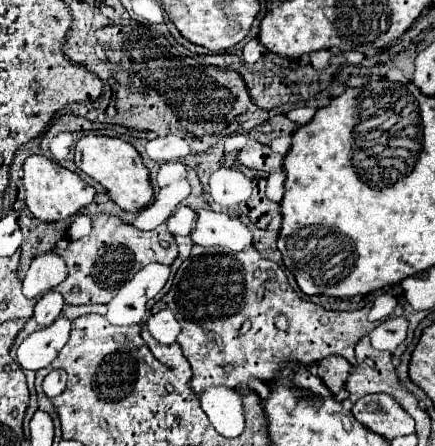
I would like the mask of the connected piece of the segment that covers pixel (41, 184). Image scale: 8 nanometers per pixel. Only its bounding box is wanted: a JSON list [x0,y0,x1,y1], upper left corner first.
[24,155,96,221]

